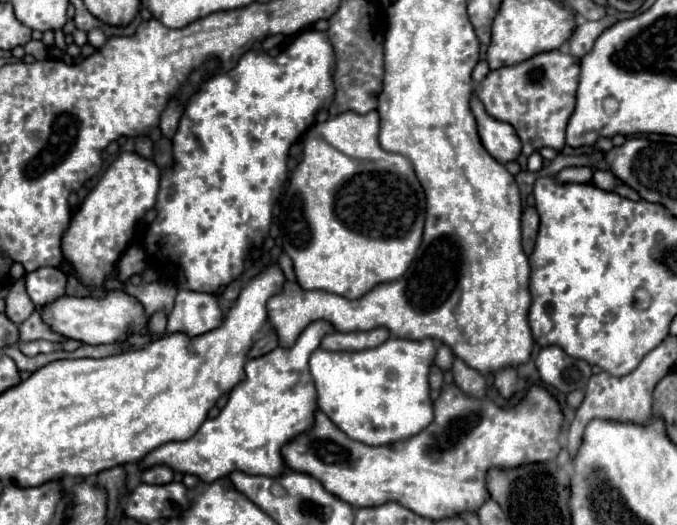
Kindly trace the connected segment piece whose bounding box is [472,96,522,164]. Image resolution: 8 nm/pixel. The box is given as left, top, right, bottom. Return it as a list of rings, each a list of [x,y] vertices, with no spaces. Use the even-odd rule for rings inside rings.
[[[476,96],[472,98],[472,112],[476,116],[478,132],[484,148],[500,164],[508,164],[516,160],[522,152],[522,144],[518,142],[518,134],[514,134],[514,126],[510,126],[508,122],[498,122],[496,118],[490,118]]]

